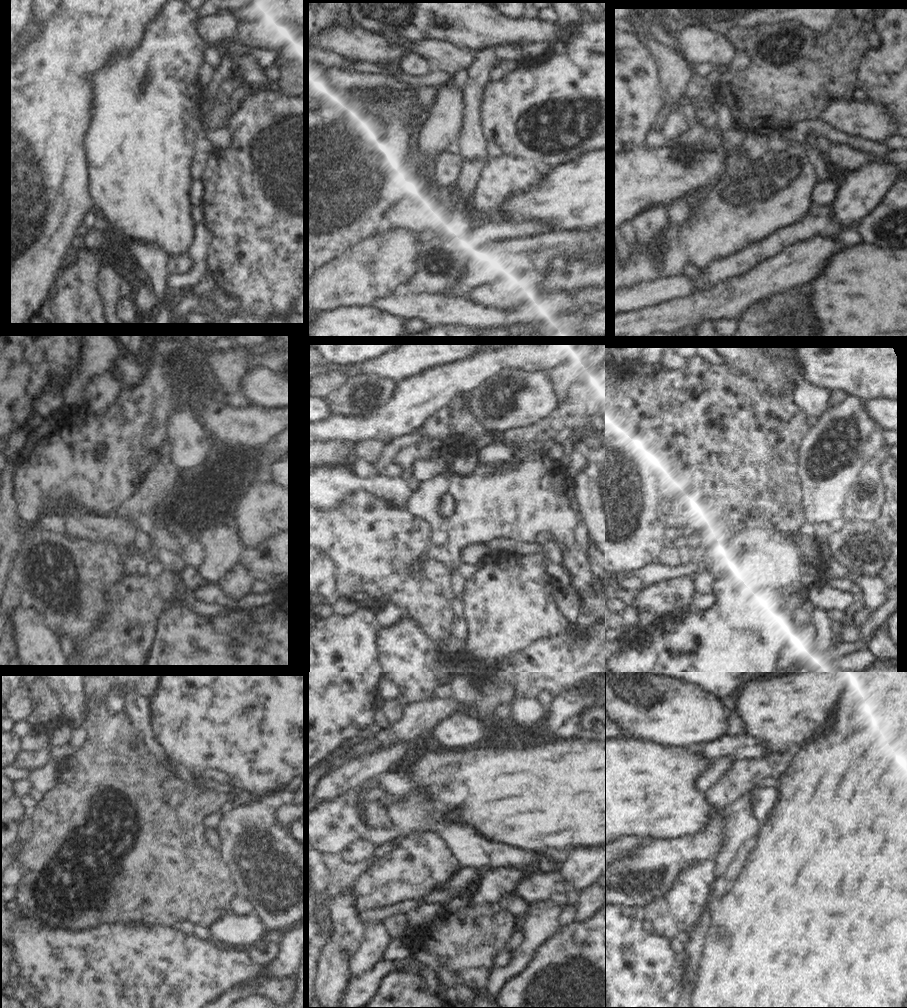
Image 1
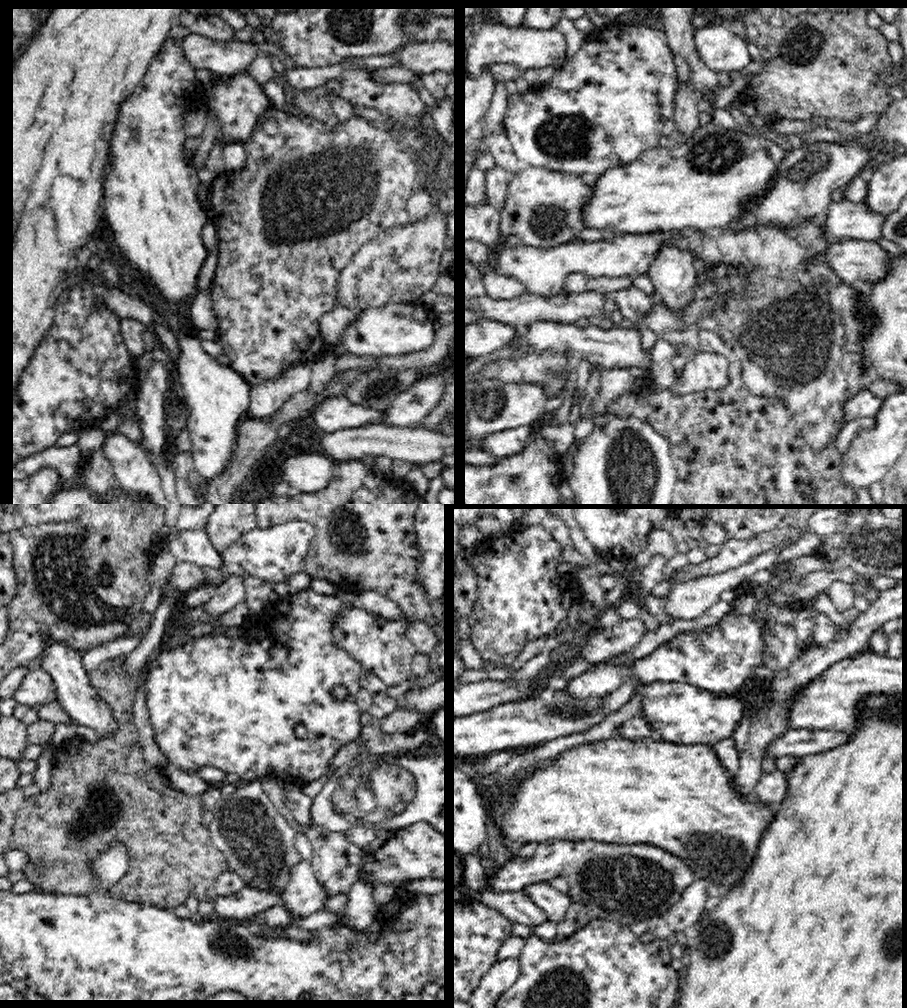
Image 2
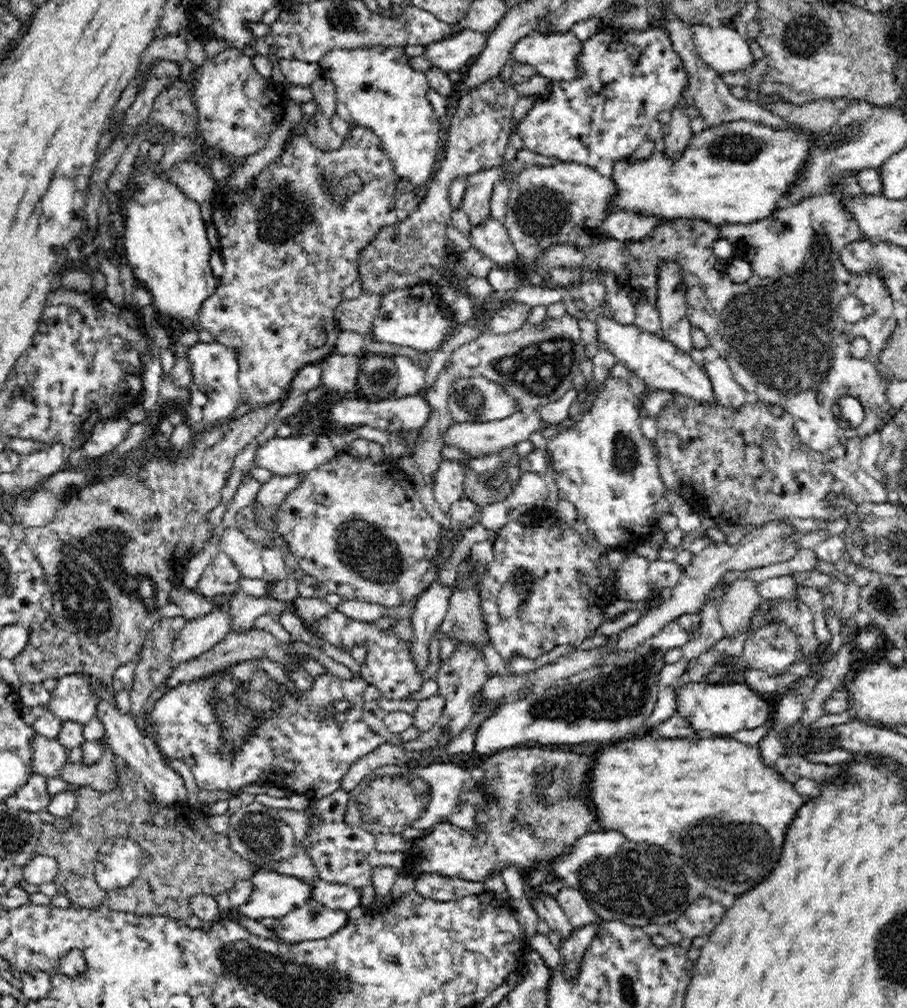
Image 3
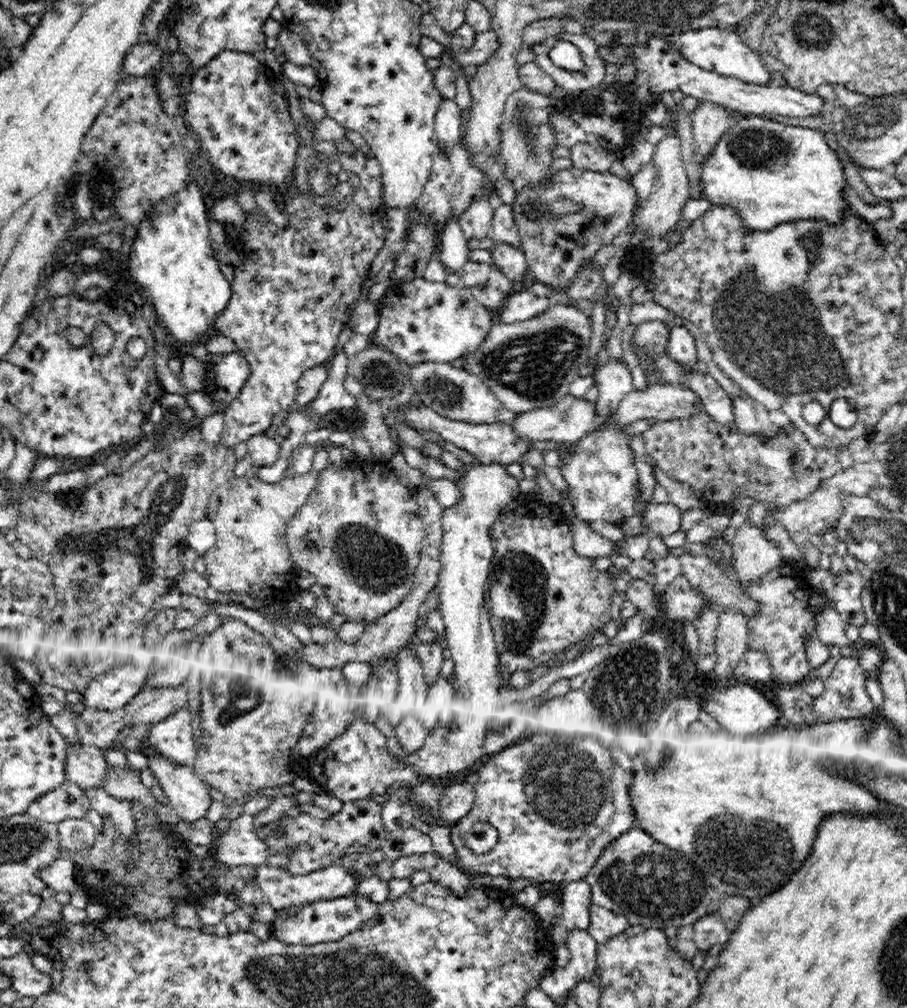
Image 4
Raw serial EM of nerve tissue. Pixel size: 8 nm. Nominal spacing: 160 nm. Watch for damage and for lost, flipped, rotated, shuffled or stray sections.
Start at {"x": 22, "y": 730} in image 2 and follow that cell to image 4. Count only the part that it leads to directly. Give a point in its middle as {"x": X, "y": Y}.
{"x": 85, "y": 767}

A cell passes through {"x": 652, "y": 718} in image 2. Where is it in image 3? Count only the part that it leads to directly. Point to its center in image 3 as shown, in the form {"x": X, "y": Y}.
{"x": 724, "y": 709}

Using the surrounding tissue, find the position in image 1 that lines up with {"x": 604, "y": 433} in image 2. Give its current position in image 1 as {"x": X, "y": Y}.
{"x": 604, "y": 439}

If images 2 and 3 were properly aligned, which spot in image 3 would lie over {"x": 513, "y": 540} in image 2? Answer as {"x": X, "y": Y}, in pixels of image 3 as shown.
{"x": 518, "y": 536}

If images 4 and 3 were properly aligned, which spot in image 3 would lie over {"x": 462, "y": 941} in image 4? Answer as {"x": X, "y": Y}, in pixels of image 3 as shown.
{"x": 454, "y": 940}

